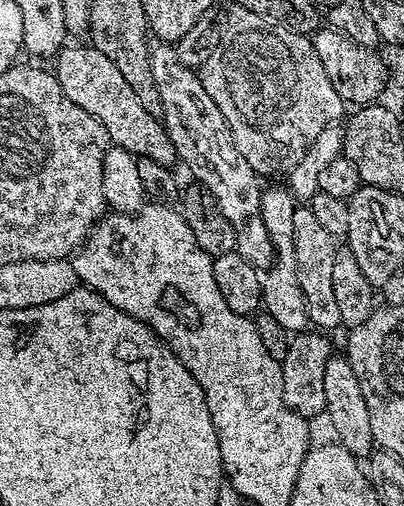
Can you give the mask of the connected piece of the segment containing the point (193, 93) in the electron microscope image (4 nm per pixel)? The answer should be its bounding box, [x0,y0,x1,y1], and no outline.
[149,43,276,270]

